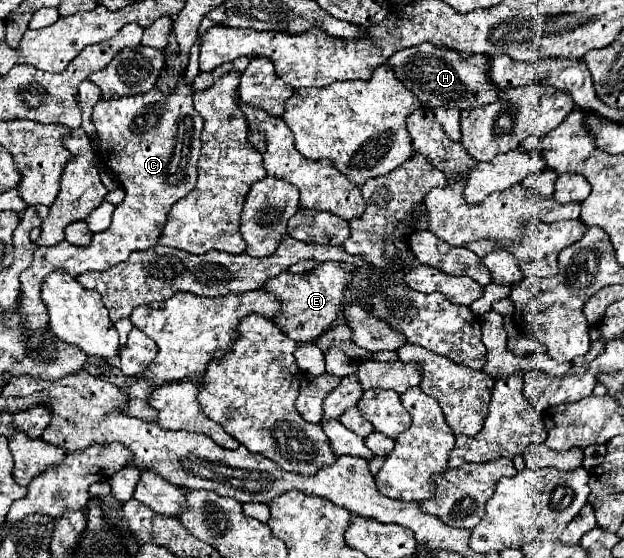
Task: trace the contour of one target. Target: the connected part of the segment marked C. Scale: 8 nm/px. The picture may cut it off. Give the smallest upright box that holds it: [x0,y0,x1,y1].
[20,77,204,331]

